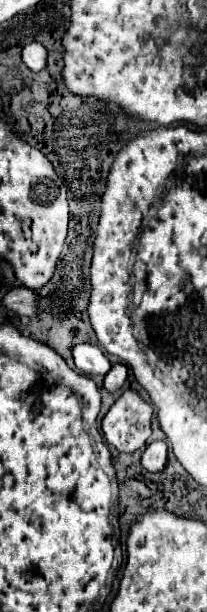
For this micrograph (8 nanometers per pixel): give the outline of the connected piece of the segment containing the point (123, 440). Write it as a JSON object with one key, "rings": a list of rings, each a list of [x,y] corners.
{"rings":[[[126,389],[102,419],[106,443],[122,453],[140,449],[152,433],[152,405],[148,405],[138,391]]]}

